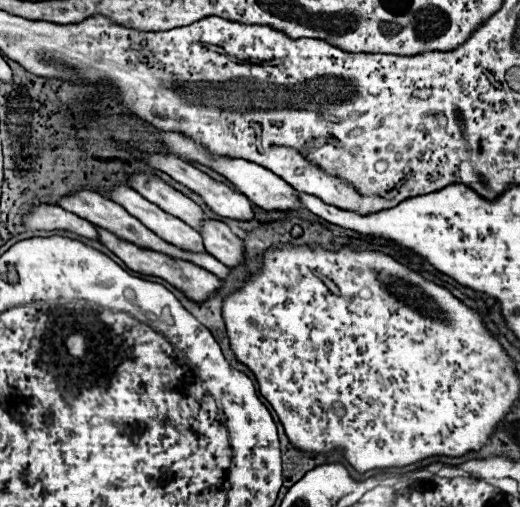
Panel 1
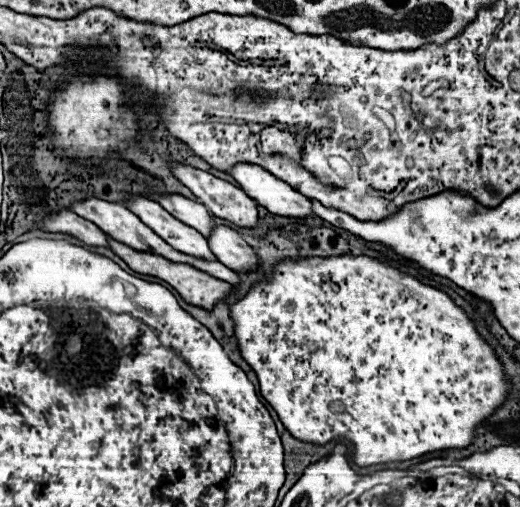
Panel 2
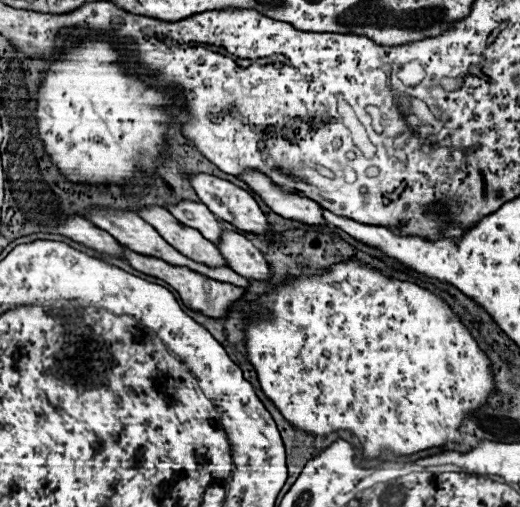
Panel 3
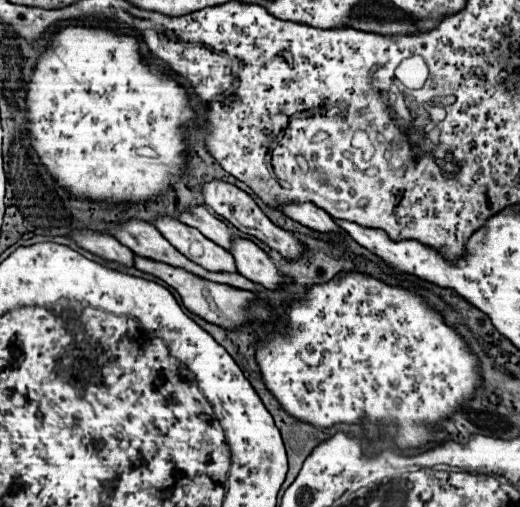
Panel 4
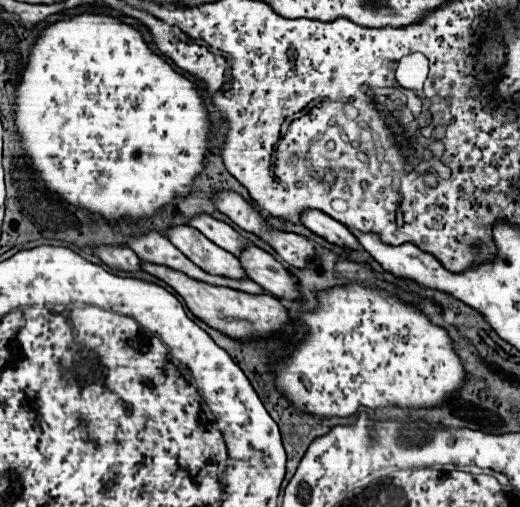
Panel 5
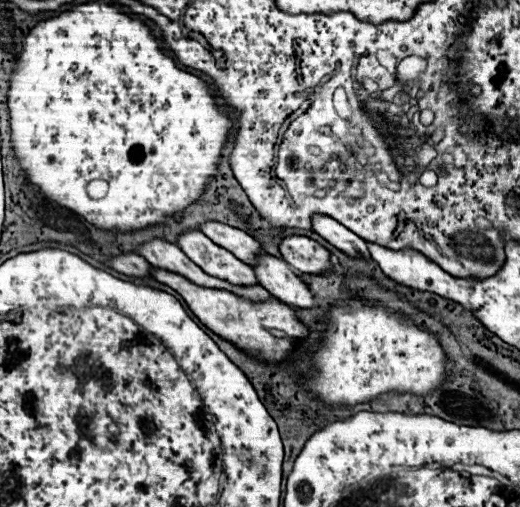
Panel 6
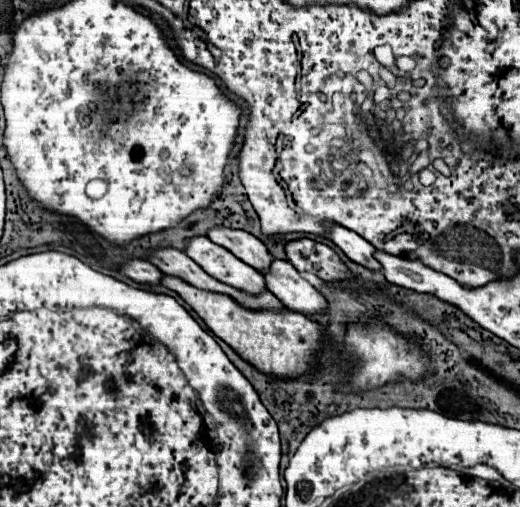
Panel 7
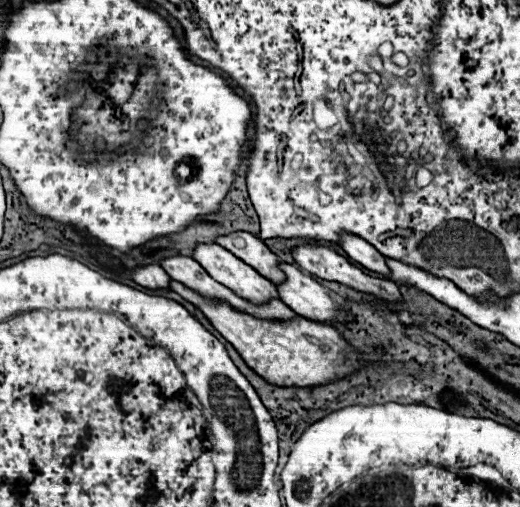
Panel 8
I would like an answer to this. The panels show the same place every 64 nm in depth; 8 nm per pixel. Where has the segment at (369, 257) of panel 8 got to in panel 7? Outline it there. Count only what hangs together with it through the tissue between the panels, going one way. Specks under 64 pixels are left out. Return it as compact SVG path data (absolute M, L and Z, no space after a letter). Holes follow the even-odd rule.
M338 224L330 226L328 238L354 262L370 268L370 270L382 270L382 266L378 264L378 260L374 258L376 248L372 248L362 236L358 236L356 232L350 232L348 228L342 228Z

